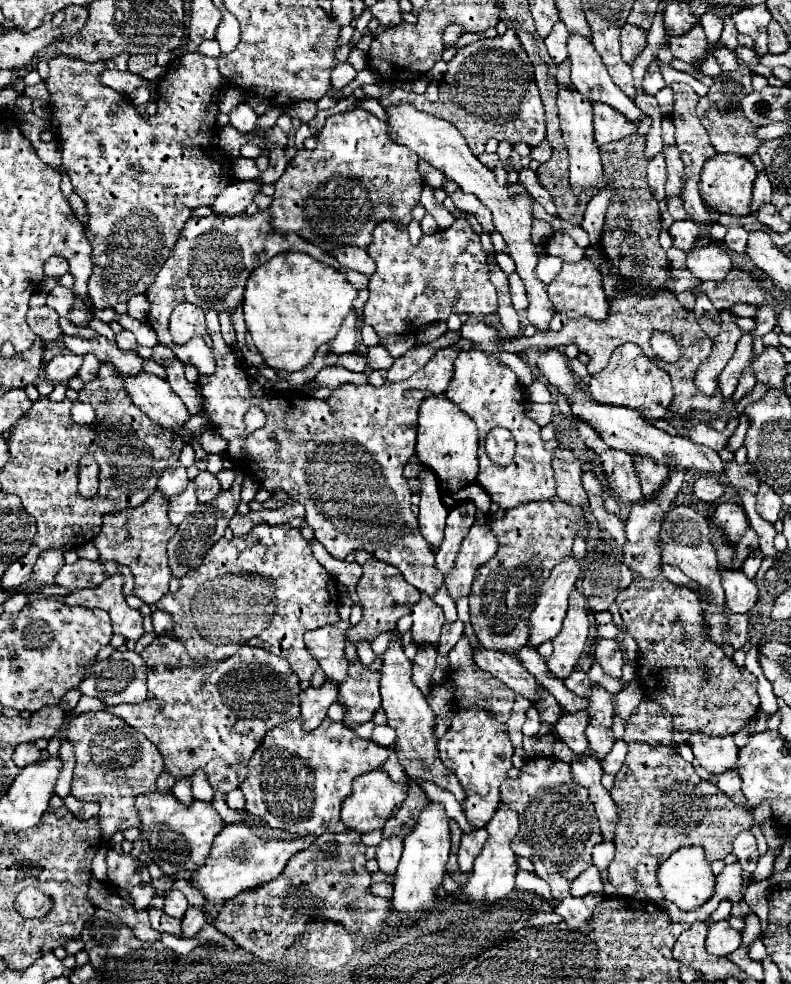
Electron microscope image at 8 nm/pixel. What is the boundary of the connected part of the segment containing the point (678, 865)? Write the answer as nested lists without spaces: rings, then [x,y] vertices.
[[[688,846],[688,848],[676,850],[670,858],[666,858],[658,866],[656,876],[658,876],[660,890],[664,894],[664,900],[674,902],[680,910],[694,910],[694,908],[702,906],[712,896],[712,890],[714,890],[712,868],[704,858],[704,850],[700,850],[696,846]]]

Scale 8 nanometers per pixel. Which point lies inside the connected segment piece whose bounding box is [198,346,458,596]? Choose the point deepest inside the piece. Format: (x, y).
(343, 458)

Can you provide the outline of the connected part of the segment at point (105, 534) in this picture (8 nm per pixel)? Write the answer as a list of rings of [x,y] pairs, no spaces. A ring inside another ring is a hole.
[[[156,490],[144,504],[120,510],[116,514],[106,514],[104,524],[100,532],[92,538],[92,544],[100,552],[100,562],[118,562],[122,566],[128,566],[134,574],[134,594],[146,602],[154,604],[164,594],[168,594],[168,582],[172,576],[172,570],[168,566],[168,540],[176,534],[178,526],[174,526],[168,518],[168,498]]]

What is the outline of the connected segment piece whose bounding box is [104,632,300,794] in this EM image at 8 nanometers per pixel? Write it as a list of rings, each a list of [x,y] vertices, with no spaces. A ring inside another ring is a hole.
[[[172,632],[156,636],[156,640],[142,652],[142,658],[148,666],[148,698],[140,704],[106,706],[104,712],[126,720],[132,728],[140,730],[152,744],[156,744],[164,758],[166,770],[170,770],[174,778],[180,778],[180,774],[192,776],[196,768],[202,768],[208,774],[212,788],[228,794],[246,778],[248,762],[256,746],[260,746],[264,734],[272,726],[290,722],[300,716],[300,680],[296,674],[292,674],[286,658],[268,654],[266,650],[240,646],[240,650],[224,662],[198,666],[190,660],[188,652]]]

